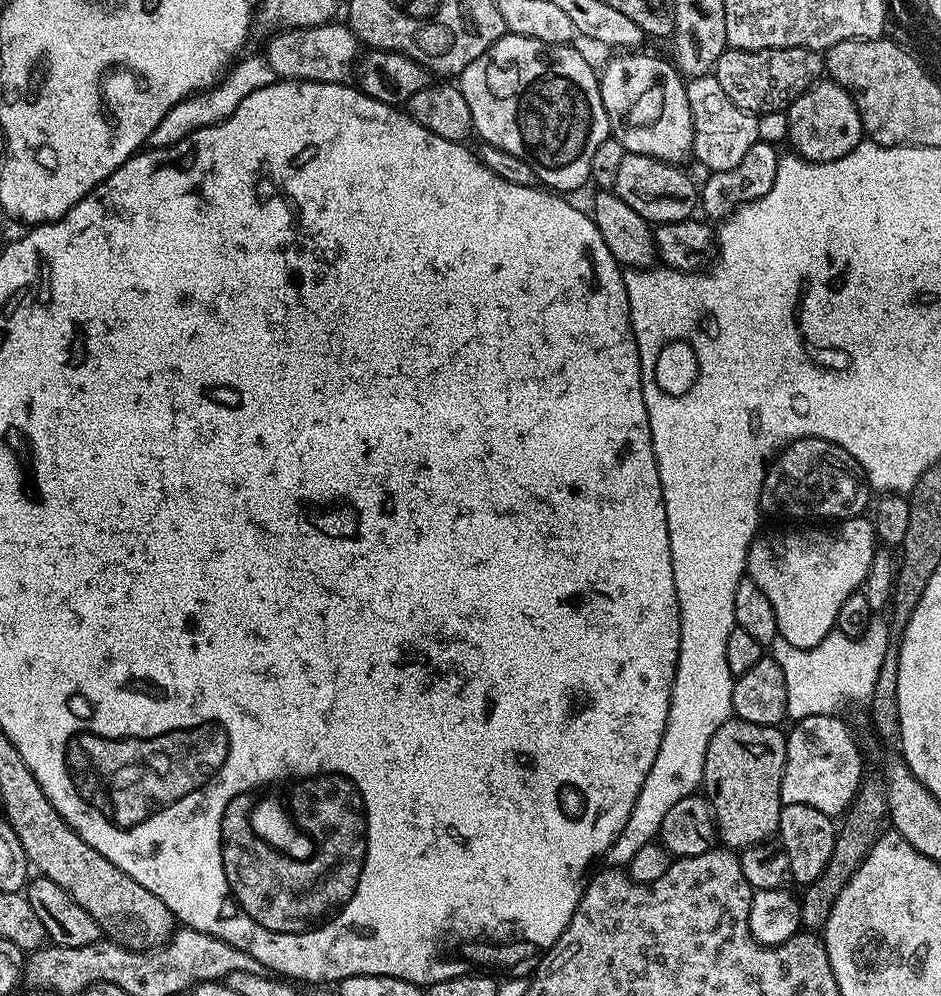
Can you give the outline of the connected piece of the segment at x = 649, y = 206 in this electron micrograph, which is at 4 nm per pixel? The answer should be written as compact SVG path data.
M633 152L627 153L622 158L622 167L618 169L618 182L614 189L615 194L626 202L631 210L636 211L642 219L651 222L653 225L689 219L695 213L692 211L695 208L697 211L698 208L698 184L695 184L682 169L675 168L676 166L675 163L659 160L653 156L643 156Z

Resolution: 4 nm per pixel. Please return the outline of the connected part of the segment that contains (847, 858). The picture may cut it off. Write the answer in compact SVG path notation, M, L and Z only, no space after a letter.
M865 771L860 788L852 799L852 805L839 821L834 854L830 854L830 862L826 862L826 870L822 870L822 874L818 874L816 881L803 889L804 896L799 897L800 923L805 929L824 929L830 918L830 912L834 910L834 904L838 902L838 896L842 894L842 890L846 890L846 884L850 882L850 878L854 878L854 874L862 866L870 850L874 850L874 844L889 831L888 783L883 771Z

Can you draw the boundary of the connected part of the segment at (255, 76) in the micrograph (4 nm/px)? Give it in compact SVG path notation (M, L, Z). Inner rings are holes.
M263 55L247 56L237 59L220 83L213 88L203 92L193 92L191 96L178 102L178 106L171 108L166 114L166 118L162 118L162 122L158 122L158 126L154 126L154 134L150 134L148 144L154 148L165 148L171 144L182 142L182 138L194 134L194 130L221 124L226 118L230 118L230 114L234 114L234 110L238 110L239 104L248 95L254 94L254 90L262 90L262 86L273 83L272 68L267 59Z

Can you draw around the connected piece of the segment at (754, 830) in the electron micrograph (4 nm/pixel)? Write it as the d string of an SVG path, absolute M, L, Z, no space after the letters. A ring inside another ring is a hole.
M729 718L722 726L718 726L718 730L710 738L710 746L706 746L706 762L704 763L704 782L702 785L703 795L706 797L713 813L716 822L716 830L718 833L718 840L725 849L728 850L743 850L753 846L759 846L765 842L771 841L773 837L779 833L780 830L780 787L782 786L782 774L786 766L786 736L785 733L776 726L762 726L754 722L746 722L745 720L738 720Z

